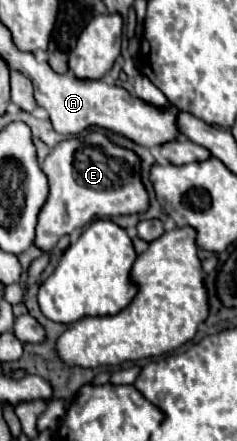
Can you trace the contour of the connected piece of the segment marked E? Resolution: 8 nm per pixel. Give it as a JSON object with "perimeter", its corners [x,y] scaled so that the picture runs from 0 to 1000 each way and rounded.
{"perimeter":[[[367,299],[300,317],[249,322],[173,372],[207,408],[207,444],[165,481],[148,558],[198,576],[224,571],[249,540],[300,531],[316,517],[350,517],[401,494],[511,490],[612,481],[629,467],[629,444],[586,404],[586,358],[485,331],[426,299]]]}

